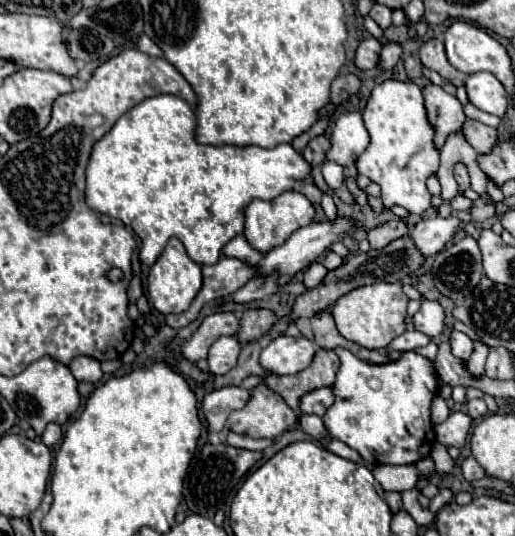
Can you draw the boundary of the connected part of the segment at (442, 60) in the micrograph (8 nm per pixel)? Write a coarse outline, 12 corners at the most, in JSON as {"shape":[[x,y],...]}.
{"shape":[[441,40],[421,46],[423,66],[439,72],[455,86],[467,76],[449,64]]}

